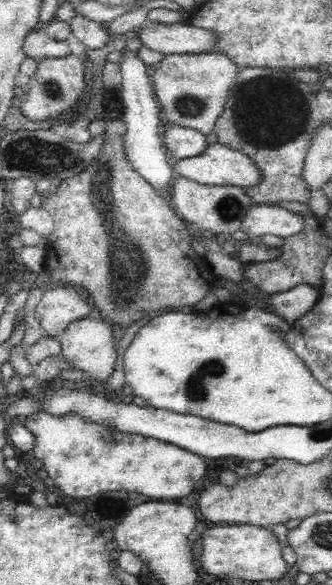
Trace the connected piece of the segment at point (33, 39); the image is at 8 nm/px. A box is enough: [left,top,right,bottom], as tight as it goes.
[23,28,70,62]

